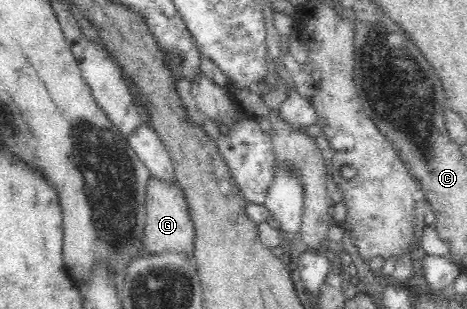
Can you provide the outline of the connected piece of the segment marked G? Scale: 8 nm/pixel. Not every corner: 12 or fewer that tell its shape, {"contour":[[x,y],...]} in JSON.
{"contour":[[150,176],[144,252],[186,252],[195,229],[177,180]]}

